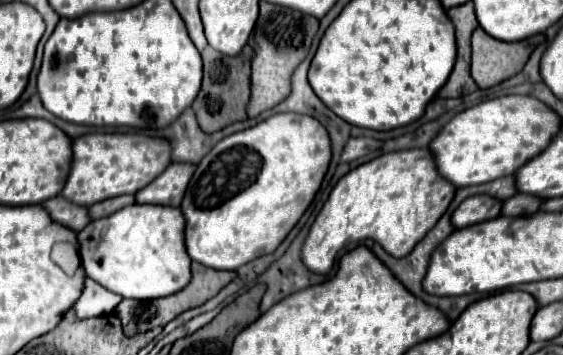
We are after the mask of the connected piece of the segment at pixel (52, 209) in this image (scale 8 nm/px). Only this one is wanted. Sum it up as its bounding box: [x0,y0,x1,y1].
[41,197,89,231]

